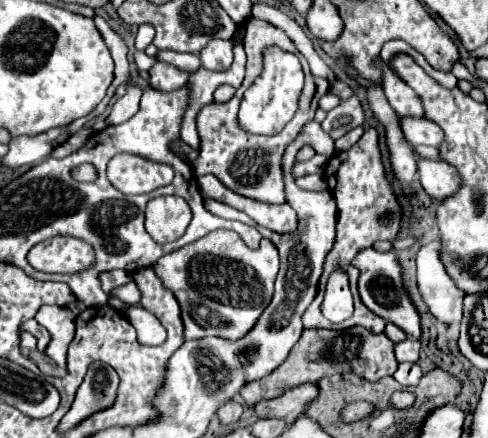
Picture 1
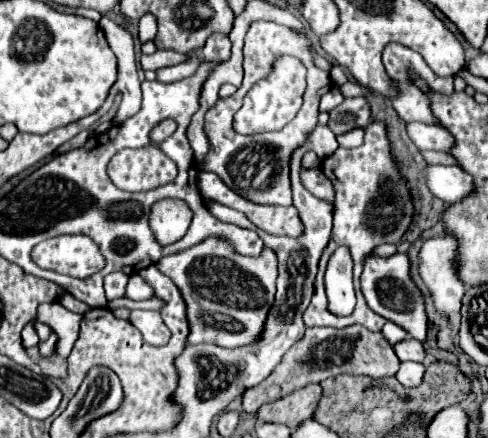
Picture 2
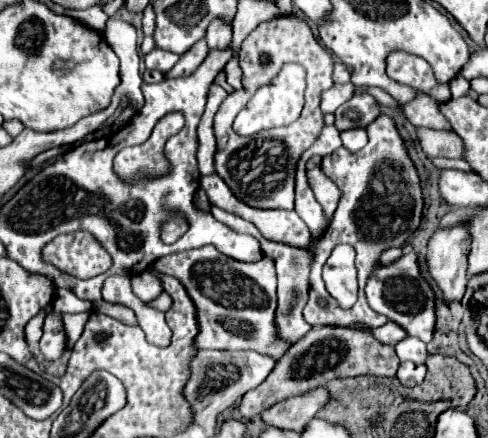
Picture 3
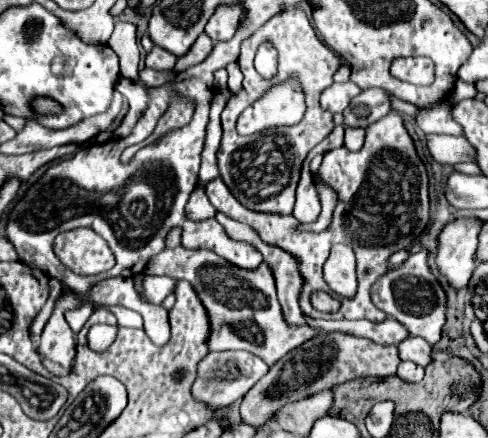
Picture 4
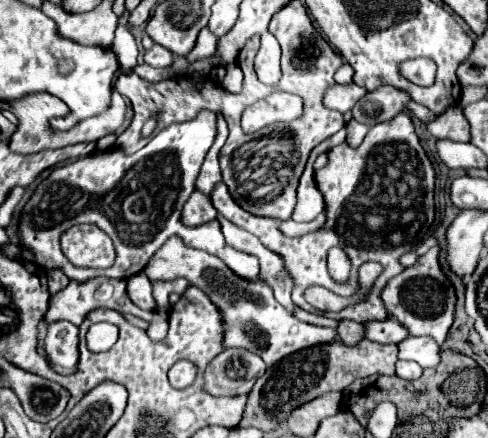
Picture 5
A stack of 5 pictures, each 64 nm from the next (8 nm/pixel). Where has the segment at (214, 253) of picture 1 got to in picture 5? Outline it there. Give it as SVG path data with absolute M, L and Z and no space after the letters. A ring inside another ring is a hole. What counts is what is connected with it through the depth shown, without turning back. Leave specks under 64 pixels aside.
M164 244L160 252L152 256L150 264L152 266L148 266L148 272L146 272L150 280L186 278L194 286L198 286L210 298L210 302L218 308L222 316L224 348L250 350L258 354L266 362L268 368L296 350L308 348L316 342L328 342L336 338L336 332L332 328L312 326L284 312L284 308L276 302L272 288L262 278L256 278L256 280L240 278L226 264L222 264L220 258L204 250L192 250L192 248L186 248L184 244Z

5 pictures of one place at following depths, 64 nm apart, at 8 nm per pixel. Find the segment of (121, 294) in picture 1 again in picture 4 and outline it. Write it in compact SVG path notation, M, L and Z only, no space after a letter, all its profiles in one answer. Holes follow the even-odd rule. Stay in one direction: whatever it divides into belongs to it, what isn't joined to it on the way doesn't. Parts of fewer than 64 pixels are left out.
M142 274L142 294L152 304L160 304L174 290L174 284L176 284L176 280L168 278L168 276Z

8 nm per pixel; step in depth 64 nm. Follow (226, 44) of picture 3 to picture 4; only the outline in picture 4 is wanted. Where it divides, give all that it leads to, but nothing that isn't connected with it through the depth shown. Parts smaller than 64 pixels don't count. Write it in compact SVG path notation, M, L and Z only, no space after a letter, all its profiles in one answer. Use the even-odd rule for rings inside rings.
M220 6L214 16L206 24L206 34L214 42L226 42L234 36L240 20L240 8L236 6Z

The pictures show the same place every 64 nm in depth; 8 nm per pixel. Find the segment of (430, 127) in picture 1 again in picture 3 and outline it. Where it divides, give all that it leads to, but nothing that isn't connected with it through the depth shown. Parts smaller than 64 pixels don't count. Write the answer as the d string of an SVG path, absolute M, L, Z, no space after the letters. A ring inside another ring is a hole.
M416 128L416 138L426 156L446 156L446 158L462 158L460 138L450 130L432 130L432 128Z

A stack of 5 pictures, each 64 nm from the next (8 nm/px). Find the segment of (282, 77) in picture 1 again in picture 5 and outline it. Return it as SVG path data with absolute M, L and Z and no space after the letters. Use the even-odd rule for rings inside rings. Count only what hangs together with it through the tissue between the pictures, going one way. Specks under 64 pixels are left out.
M275 92L268 100L256 102L242 115L241 127L247 134L253 134L269 124L292 122L302 116L304 104L302 98L290 92Z

